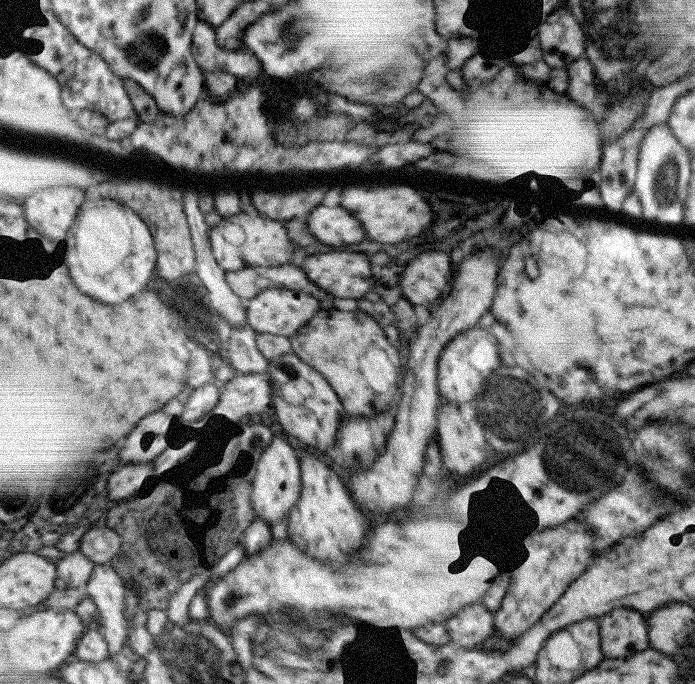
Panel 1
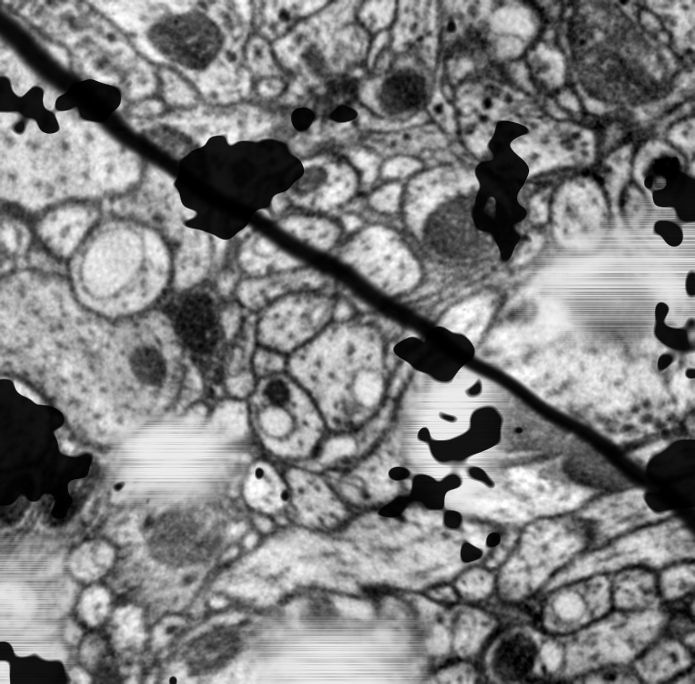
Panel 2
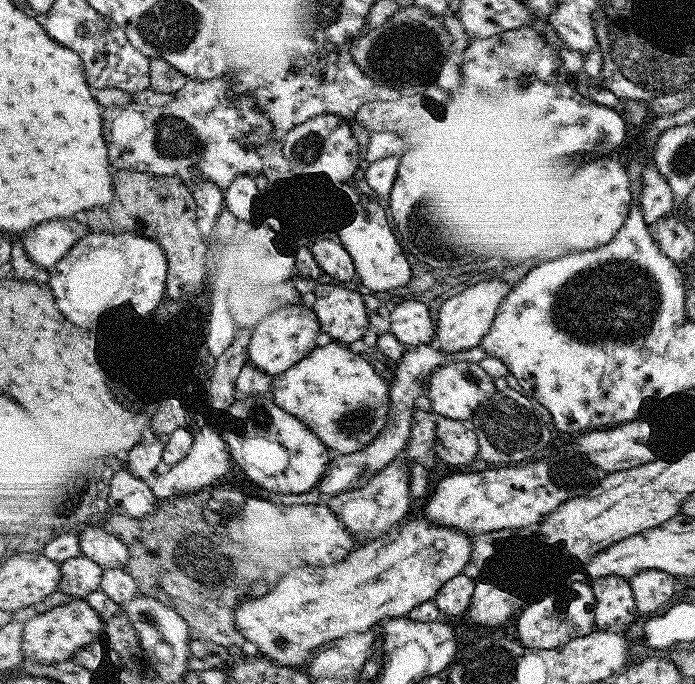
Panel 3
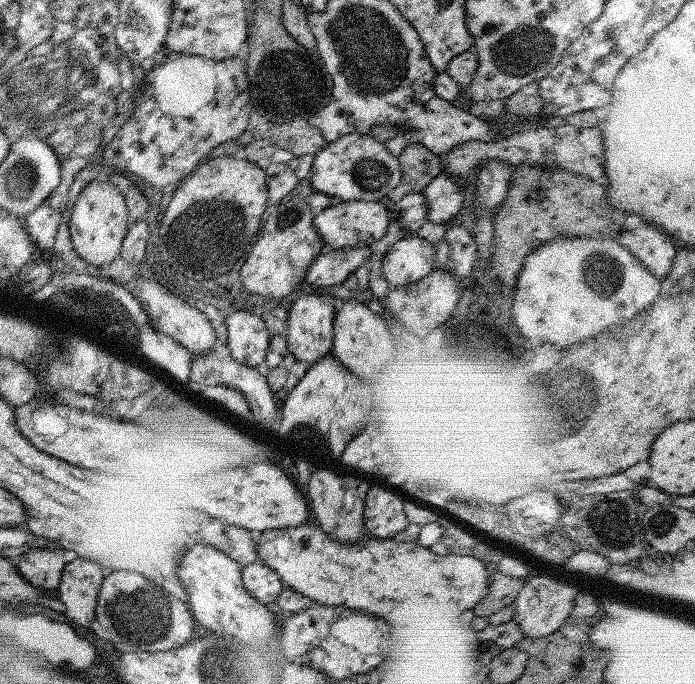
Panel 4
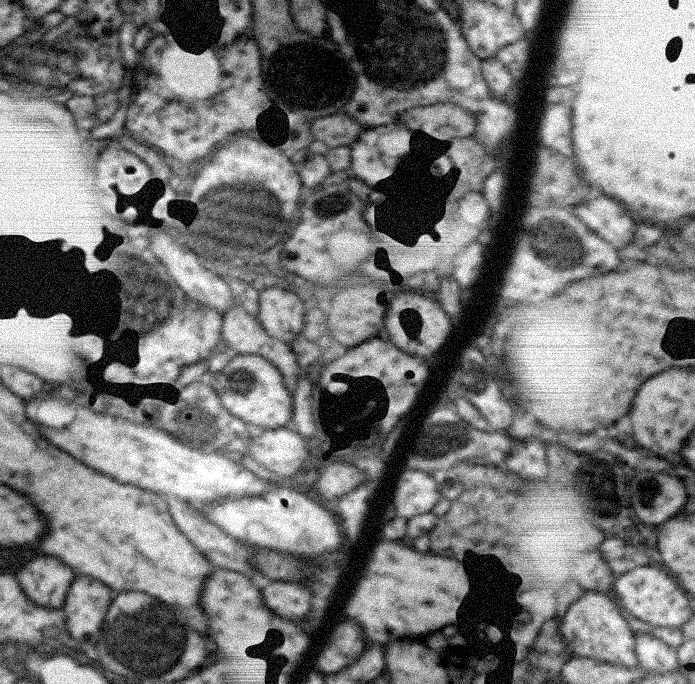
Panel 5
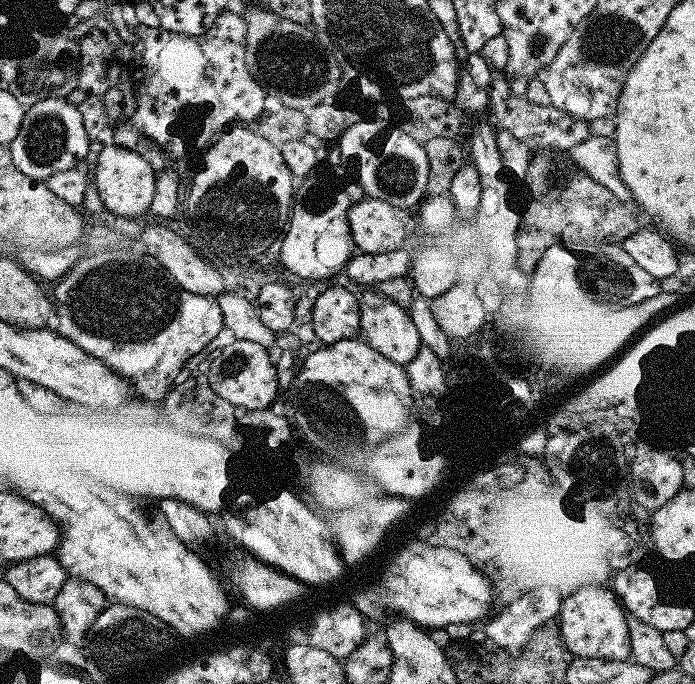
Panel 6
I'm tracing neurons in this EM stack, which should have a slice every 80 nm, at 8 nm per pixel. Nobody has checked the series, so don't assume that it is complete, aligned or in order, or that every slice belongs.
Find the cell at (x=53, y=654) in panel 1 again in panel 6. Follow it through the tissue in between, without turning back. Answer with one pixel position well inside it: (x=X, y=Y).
(x=594, y=624)

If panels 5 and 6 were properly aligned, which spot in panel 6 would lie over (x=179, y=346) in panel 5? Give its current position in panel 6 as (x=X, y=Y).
(x=180, y=341)

